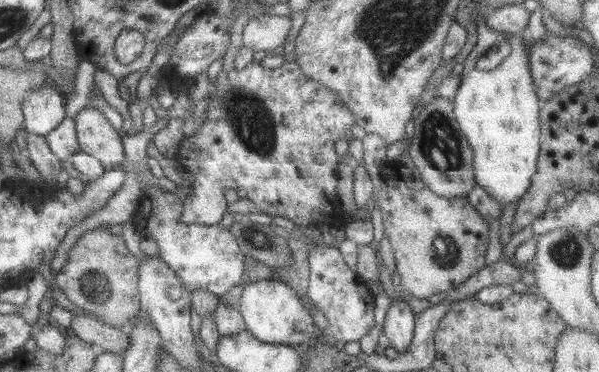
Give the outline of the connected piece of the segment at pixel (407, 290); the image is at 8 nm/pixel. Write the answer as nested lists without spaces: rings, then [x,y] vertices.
[[[383,175],[379,199],[376,200],[383,218],[386,239],[391,243],[396,270],[401,278],[400,289],[406,296],[429,301],[433,295],[449,292],[481,271],[489,247],[489,227],[467,197],[443,198],[436,195],[423,181],[405,181],[401,177]]]

